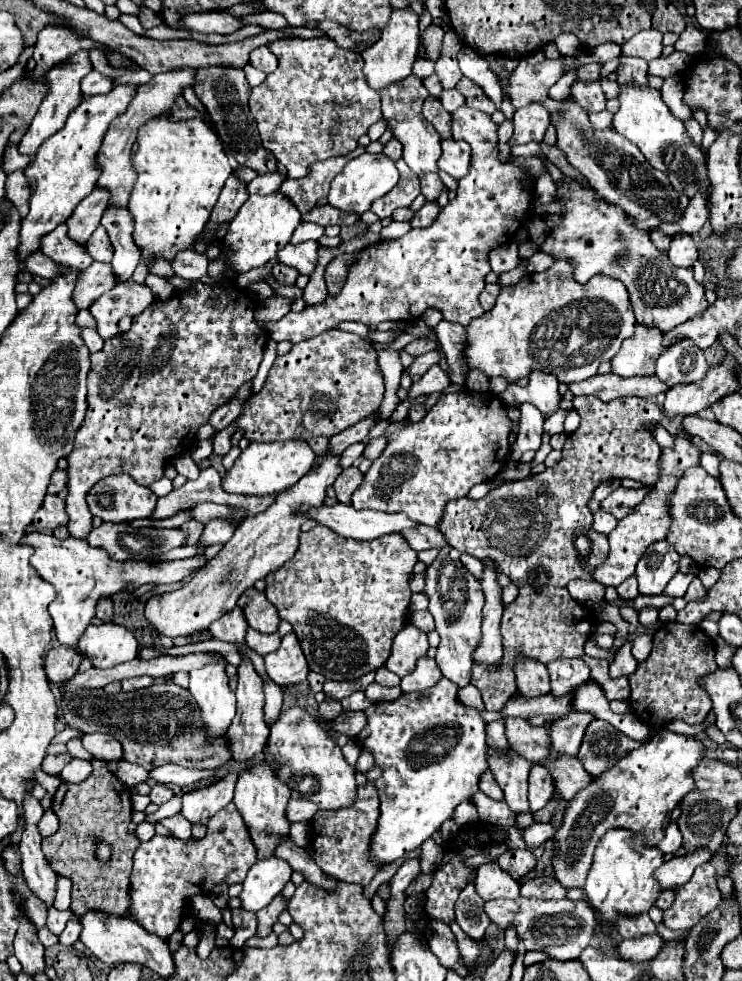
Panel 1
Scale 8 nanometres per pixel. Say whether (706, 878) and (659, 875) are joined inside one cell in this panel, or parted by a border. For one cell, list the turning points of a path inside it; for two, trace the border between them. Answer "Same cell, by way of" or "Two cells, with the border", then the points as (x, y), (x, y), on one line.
Two cells, with the border (674, 890), (677, 887), (683, 886), (688, 880), (690, 880), (692, 874), (694, 873), (694, 870), (698, 866), (701, 866), (704, 862), (710, 861)

